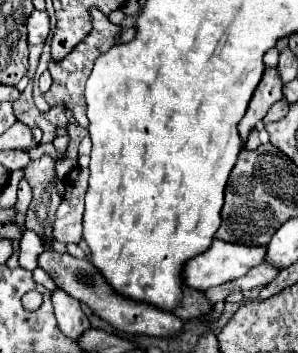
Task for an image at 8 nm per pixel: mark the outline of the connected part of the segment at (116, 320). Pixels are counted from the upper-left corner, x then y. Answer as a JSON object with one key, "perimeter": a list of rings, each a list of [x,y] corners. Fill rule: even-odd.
{"perimeter":[[[45,250],[39,256],[39,266],[55,280],[55,284],[65,290],[69,296],[77,298],[79,302],[87,304],[101,320],[111,324],[115,330],[129,332],[129,334],[149,334],[149,336],[175,336],[183,328],[183,320],[173,316],[171,312],[165,312],[161,308],[151,308],[147,302],[133,302],[131,298],[125,298],[105,282],[101,272],[89,262],[89,260],[77,260],[71,254],[59,254],[55,250]]]}

